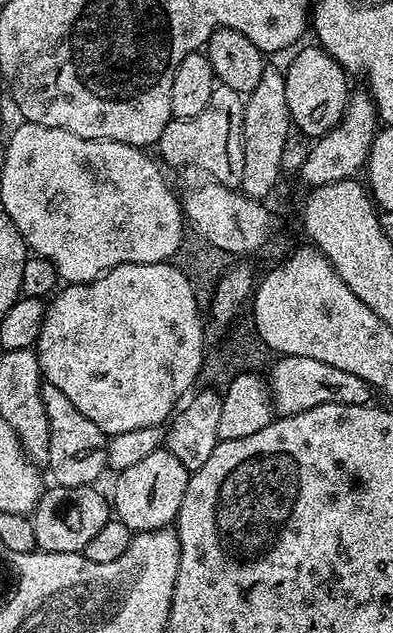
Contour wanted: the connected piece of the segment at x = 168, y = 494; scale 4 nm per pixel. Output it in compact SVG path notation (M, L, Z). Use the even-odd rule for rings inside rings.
M165 447L152 451L140 463L117 474L112 493L112 509L117 520L122 521L134 533L147 533L153 529L173 526L178 520L180 503L184 503L184 491L188 491L191 470L169 453Z

